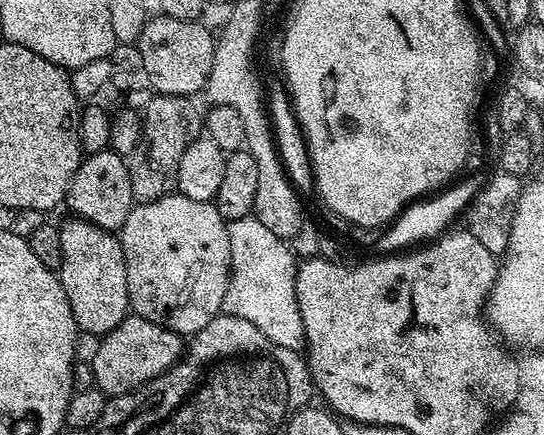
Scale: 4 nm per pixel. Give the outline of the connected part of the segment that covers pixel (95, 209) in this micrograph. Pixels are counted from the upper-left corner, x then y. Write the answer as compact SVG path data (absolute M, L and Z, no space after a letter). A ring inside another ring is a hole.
M110 149L86 156L80 162L77 173L67 190L66 206L71 206L76 216L88 219L106 231L118 232L129 217L135 198L129 185L127 159Z

